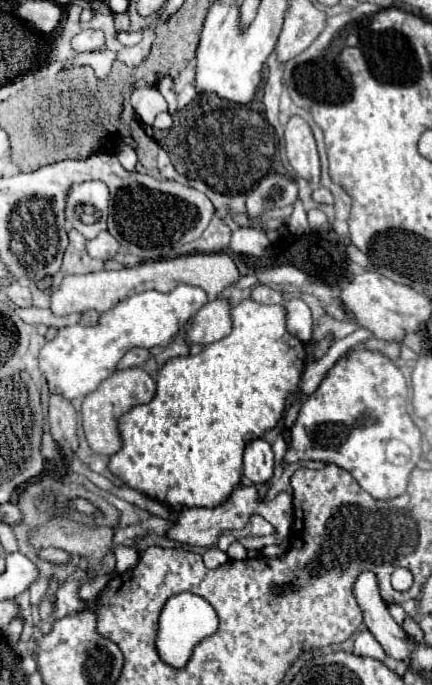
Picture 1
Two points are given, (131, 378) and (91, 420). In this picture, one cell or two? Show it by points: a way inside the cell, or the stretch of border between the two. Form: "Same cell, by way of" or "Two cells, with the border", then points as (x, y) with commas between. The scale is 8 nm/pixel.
Same cell, by way of (104, 387), (86, 410), (89, 419)

